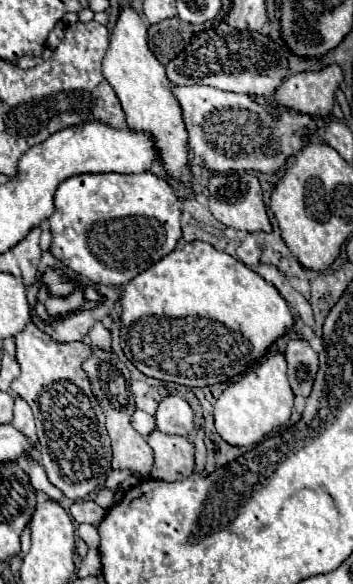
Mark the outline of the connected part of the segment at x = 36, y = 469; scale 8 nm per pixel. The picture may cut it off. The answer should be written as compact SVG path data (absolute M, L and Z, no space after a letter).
M24 454L22 458L25 459L30 466L30 482L32 486L36 490L45 491L53 500L59 502L63 497L63 493L50 483L44 468L38 461L38 457Z

